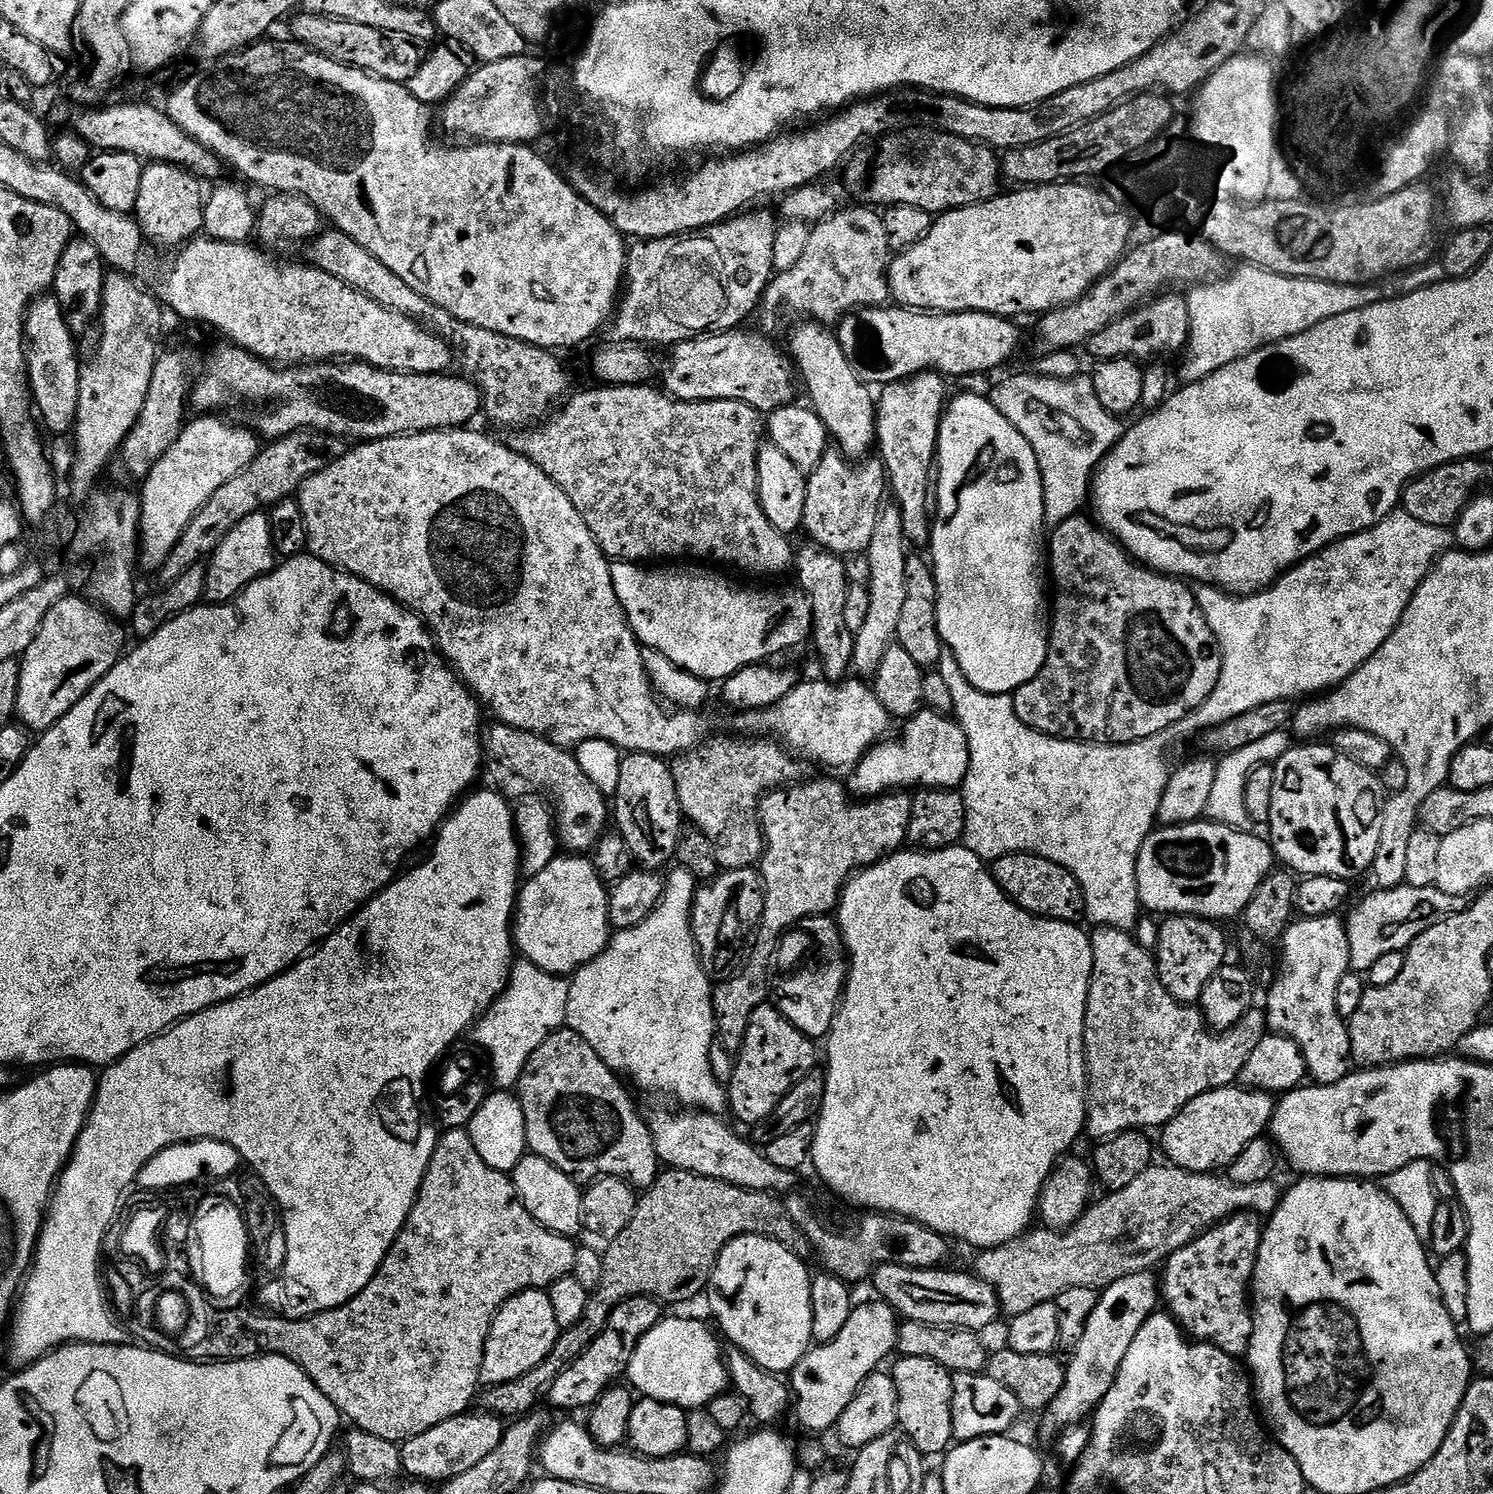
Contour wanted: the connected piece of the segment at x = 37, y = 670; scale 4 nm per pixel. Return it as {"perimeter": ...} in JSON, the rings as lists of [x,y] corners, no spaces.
{"perimeter":[[[75,594],[64,596],[50,608],[34,642],[20,658],[15,719],[29,733],[43,734],[53,728],[117,664],[125,651],[119,624],[91,601]]]}

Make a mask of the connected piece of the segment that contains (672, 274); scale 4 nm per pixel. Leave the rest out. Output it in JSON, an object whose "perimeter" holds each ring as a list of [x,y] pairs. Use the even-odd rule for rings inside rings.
{"perimeter":[[[745,210],[720,224],[699,228],[683,239],[667,236],[661,240],[633,243],[628,248],[628,267],[624,270],[622,295],[614,319],[606,328],[607,339],[617,344],[647,341],[648,328],[655,326],[660,308],[678,327],[686,328],[692,334],[739,329],[743,325],[740,323],[755,308],[761,307],[764,291],[768,289],[774,275],[774,238],[778,220],[768,212],[752,211],[756,210]],[[652,284],[660,284],[664,292],[652,292]]]}

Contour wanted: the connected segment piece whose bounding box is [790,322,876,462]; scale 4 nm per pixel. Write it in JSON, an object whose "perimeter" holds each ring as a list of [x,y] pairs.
{"perimeter":[[[800,322],[792,332],[790,340],[790,356],[794,361],[794,367],[802,381],[802,388],[808,391],[810,407],[813,412],[822,418],[829,437],[834,441],[835,447],[843,452],[849,460],[859,462],[873,451],[876,443],[876,400],[874,392],[864,379],[854,370],[850,358],[846,358],[846,350],[842,350],[839,335],[831,327],[819,322]]]}

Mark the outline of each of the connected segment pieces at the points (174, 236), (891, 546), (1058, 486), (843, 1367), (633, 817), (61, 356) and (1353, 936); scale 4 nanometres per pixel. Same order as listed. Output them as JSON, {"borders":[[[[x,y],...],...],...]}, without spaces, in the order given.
{"borders":[[[[152,162],[142,174],[142,186],[138,186],[138,202],[134,219],[149,241],[164,248],[179,249],[193,239],[204,227],[205,189],[191,171],[177,164]]],[[[894,506],[880,509],[878,526],[874,526],[874,538],[870,538],[867,556],[870,558],[870,582],[867,590],[870,594],[870,610],[866,613],[866,622],[862,622],[862,630],[854,633],[854,654],[852,668],[861,677],[868,678],[878,670],[878,662],[882,654],[893,644],[898,630],[898,618],[902,615],[902,605],[906,602],[906,560],[907,553],[904,531],[902,530],[902,514]]],[[[1016,374],[996,385],[990,399],[1034,450],[1042,474],[1045,525],[1053,528],[1077,515],[1087,503],[1094,471],[1126,431],[1124,422],[1102,406],[1091,377],[1060,380]]],[[[875,1302],[876,1304],[864,1304],[853,1307],[846,1326],[842,1326],[842,1334],[838,1334],[836,1340],[828,1344],[816,1344],[809,1348],[807,1354],[798,1362],[798,1366],[790,1373],[790,1392],[794,1397],[794,1412],[796,1408],[796,1420],[804,1428],[812,1432],[824,1432],[835,1429],[838,1418],[842,1418],[842,1410],[850,1406],[850,1398],[860,1388],[861,1382],[881,1367],[880,1364],[891,1352],[897,1351],[896,1333],[898,1331],[898,1316],[893,1312],[889,1304]]],[[[629,752],[621,759],[620,769],[622,775],[618,778],[618,790],[614,797],[615,831],[619,832],[626,846],[630,846],[632,859],[641,869],[659,873],[675,861],[680,830],[686,824],[680,811],[678,786],[674,786],[671,763],[665,757],[651,756],[649,752]]],[[[45,294],[32,301],[24,317],[28,386],[32,390],[34,408],[43,427],[47,431],[49,428],[52,432],[60,432],[56,434],[71,433],[76,427],[82,360],[81,357],[76,357],[75,339],[77,337],[68,325],[60,301],[55,295]]],[[[1403,883],[1396,888],[1373,891],[1346,916],[1352,968],[1361,974],[1367,973],[1374,966],[1374,962],[1395,952],[1404,952],[1414,942],[1414,938],[1422,934],[1422,930],[1430,930],[1430,926],[1458,914],[1470,903],[1467,895],[1451,896],[1434,886],[1423,888]]]]}

